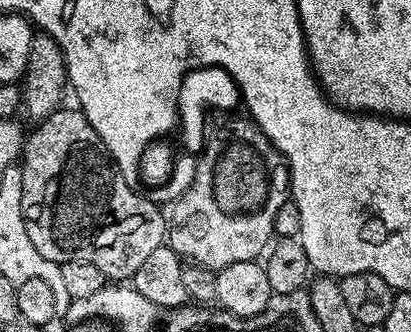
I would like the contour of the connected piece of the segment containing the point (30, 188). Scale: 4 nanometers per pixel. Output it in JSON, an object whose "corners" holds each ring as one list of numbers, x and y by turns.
{"corners":[[64,106,49,117,38,120,35,132,26,136,22,147,21,213,29,241,37,245,37,253,54,263,89,261,97,265,104,277,111,281,130,280,153,249,164,246,167,237,167,220,159,212,159,203,147,198,121,177,111,160,107,147,97,137,93,125,74,106]]}

